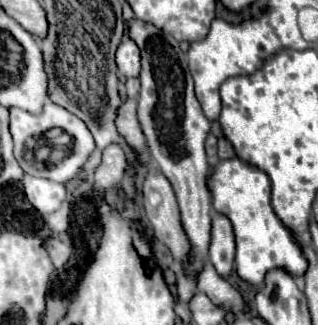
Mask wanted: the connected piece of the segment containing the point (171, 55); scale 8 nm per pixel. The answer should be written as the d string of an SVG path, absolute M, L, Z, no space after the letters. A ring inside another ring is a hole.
M133 21L129 25L129 37L139 45L141 49L141 93L139 93L139 105L137 105L137 117L141 123L141 131L145 135L145 143L149 149L151 159L159 165L159 169L163 171L163 175L171 181L175 195L177 195L177 203L179 203L179 211L181 211L181 225L185 229L187 241L191 245L187 259L181 263L181 267L177 269L177 299L181 303L189 303L197 291L197 281L199 281L199 273L203 271L205 259L209 255L209 241L211 241L211 191L209 191L209 163L207 163L207 155L205 155L205 137L209 135L211 123L207 121L207 117L203 115L203 109L195 97L193 91L193 77L189 73L189 67L185 63L185 57L179 49L179 41L175 37L171 37L169 33L161 33L157 27L153 25L145 25L143 21Z

